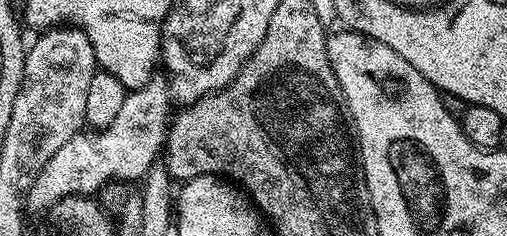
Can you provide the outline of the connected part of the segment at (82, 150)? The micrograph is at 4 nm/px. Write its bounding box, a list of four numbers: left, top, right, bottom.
[27,75,173,211]

